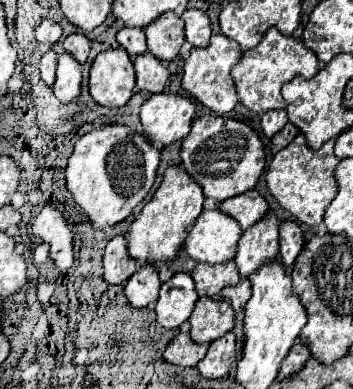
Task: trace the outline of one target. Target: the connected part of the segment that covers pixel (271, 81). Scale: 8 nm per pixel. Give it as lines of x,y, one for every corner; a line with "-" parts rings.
271,27
261,43
249,51
243,51
243,57
241,61
231,69
231,75
235,79
235,85
237,85
237,93
239,93
239,101
251,109
251,111
257,111
257,113
265,113
261,117
261,127
263,127
263,133
267,137
273,137
289,119
287,119
287,113
285,113
285,99
281,95
281,87
291,81
293,77
297,75
303,75
303,77
313,77
315,73
319,71
319,59
317,55
307,49
303,45
301,39
297,37
289,37
289,35
283,35
281,31
277,31
275,27

